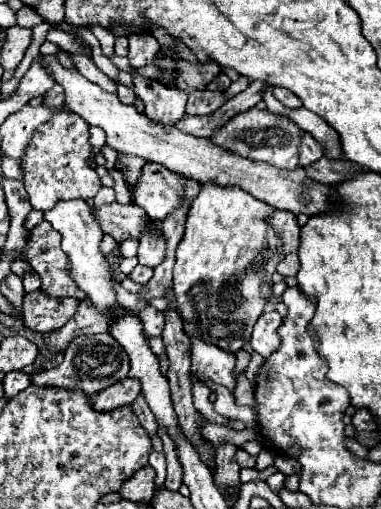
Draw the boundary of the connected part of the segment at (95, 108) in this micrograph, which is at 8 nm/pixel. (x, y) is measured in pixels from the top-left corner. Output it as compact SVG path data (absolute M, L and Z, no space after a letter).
M44 56L46 68L52 72L54 80L64 86L64 104L72 108L78 116L82 116L90 126L100 126L106 132L106 146L114 148L120 154L134 154L150 162L164 164L168 170L184 174L188 178L196 178L198 182L218 184L218 186L238 186L248 194L264 200L266 204L282 210L290 210L294 214L320 214L328 210L328 200L332 196L332 188L310 180L302 168L292 172L278 172L264 162L252 162L248 158L224 152L216 148L206 138L196 138L178 128L164 128L164 124L150 120L144 112L138 112L134 106L126 106L118 100L116 94L108 94L96 84L88 82L80 72L66 70L60 66L56 56Z

